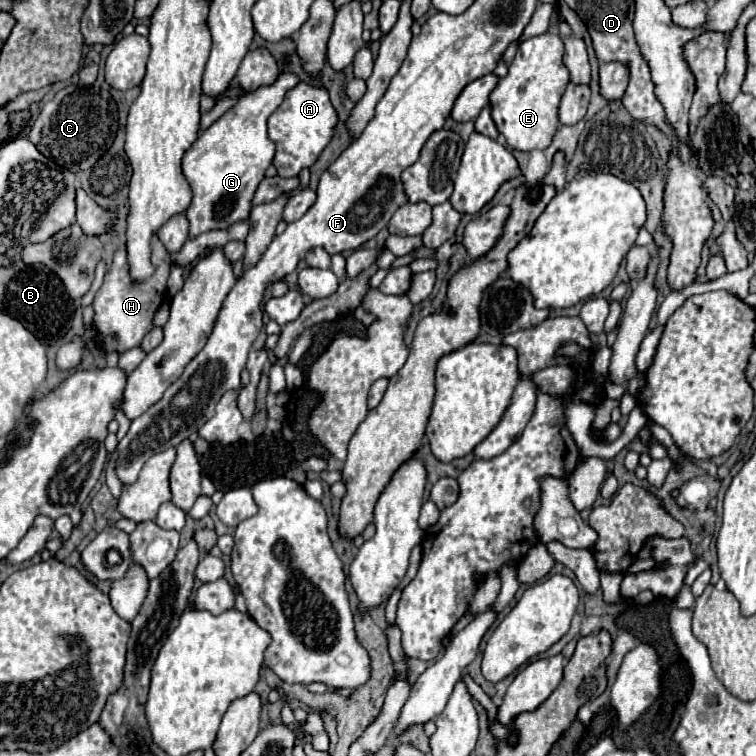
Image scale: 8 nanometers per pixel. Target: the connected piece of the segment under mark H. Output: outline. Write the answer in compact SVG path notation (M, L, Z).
M153 237L151 249L153 249L151 261L155 265L155 273L149 281L145 281L141 285L131 285L127 253L125 253L125 247L119 247L115 253L115 259L113 259L113 267L111 267L111 271L105 273L103 287L97 291L97 295L93 299L95 327L97 327L99 335L103 335L105 353L125 353L125 351L141 345L143 337L153 329L153 317L155 317L157 309L161 307L161 303L165 301L165 293L167 293L165 283L167 283L169 269L171 269L171 255L167 253L167 249L163 247L163 243L157 237Z

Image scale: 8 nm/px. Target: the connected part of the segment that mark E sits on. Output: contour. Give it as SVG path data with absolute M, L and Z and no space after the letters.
M543 33L525 39L509 65L509 73L499 79L491 91L491 111L499 133L505 137L511 149L533 151L547 149L557 127L559 101L569 83L569 69L563 65L563 41L559 35Z

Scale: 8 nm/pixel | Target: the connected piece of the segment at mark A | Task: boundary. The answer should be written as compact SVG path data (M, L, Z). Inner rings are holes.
M301 81L297 87L287 91L281 107L269 117L269 137L277 145L273 165L277 167L279 177L295 177L303 167L311 167L331 141L335 125L337 111L323 85L309 85Z

